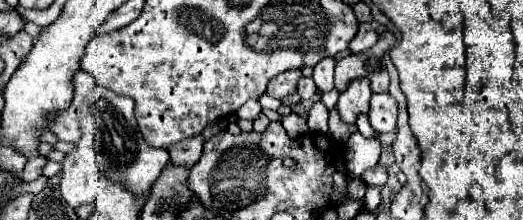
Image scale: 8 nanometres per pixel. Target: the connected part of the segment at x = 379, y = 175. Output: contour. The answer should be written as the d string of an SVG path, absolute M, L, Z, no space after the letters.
M376 164L374 168L370 168L370 170L362 176L362 180L366 182L366 186L384 186L386 180L388 180L388 170L386 170L386 166Z

